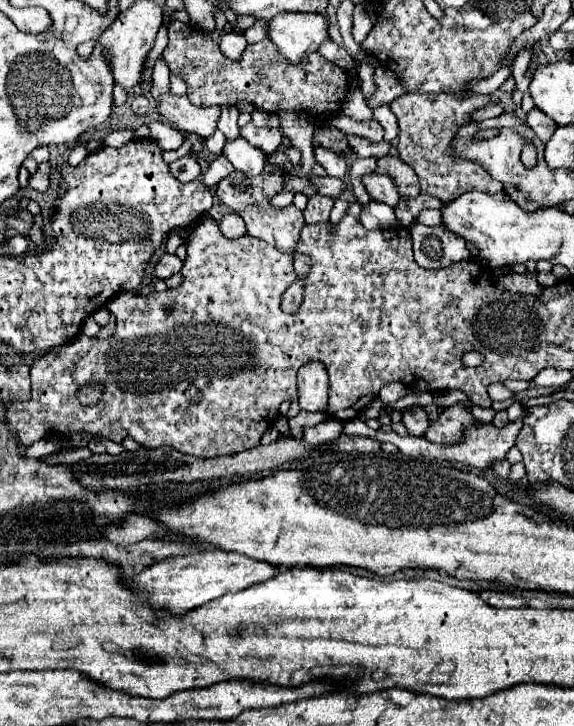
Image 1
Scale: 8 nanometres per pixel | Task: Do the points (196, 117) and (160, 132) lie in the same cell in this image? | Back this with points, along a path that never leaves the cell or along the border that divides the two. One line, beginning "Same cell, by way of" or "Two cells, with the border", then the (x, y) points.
Two cells, with the border (159, 119), (166, 121), (166, 123), (169, 123), (170, 125), (173, 125), (175, 128), (177, 128), (177, 130), (180, 130), (182, 133), (185, 134)

